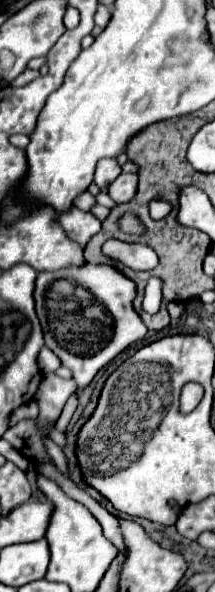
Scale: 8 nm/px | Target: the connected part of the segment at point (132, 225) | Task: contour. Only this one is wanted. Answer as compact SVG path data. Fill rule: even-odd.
M124 214L124 216L120 218L120 226L122 226L122 230L128 232L128 234L142 234L142 232L144 232L142 224L138 222L138 218L136 218L134 214Z

